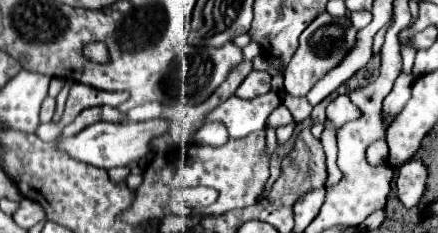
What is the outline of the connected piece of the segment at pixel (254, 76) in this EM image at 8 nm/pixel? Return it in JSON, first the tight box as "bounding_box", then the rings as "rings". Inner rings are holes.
{"bounding_box":[237,71,271,99],"rings":[[[251,71],[245,81],[239,85],[237,95],[241,99],[253,99],[257,95],[263,95],[271,89],[271,75],[265,71]]]}

